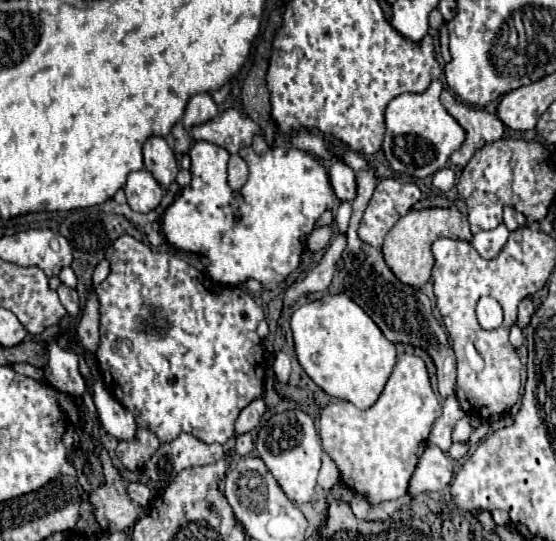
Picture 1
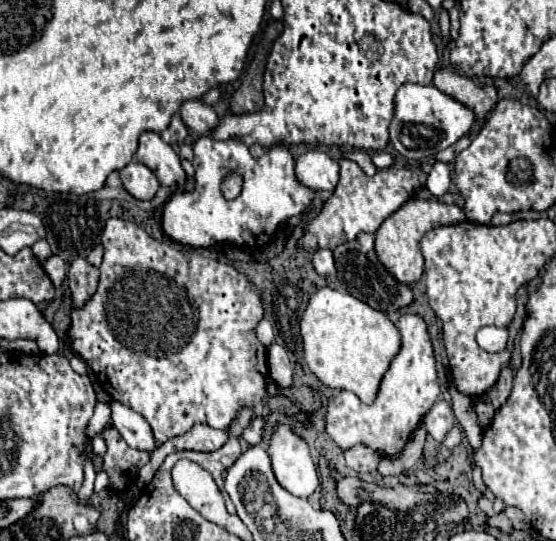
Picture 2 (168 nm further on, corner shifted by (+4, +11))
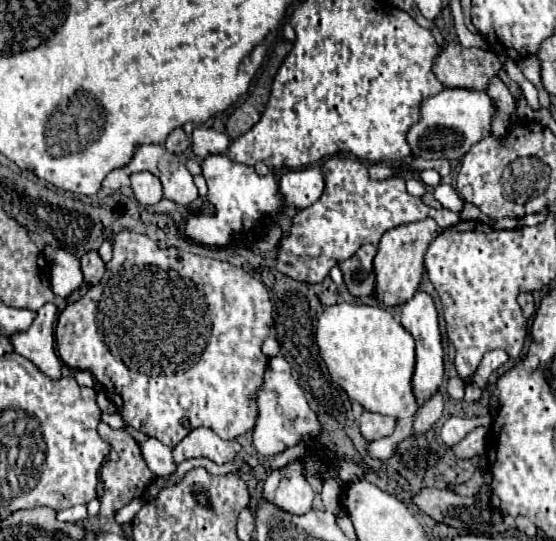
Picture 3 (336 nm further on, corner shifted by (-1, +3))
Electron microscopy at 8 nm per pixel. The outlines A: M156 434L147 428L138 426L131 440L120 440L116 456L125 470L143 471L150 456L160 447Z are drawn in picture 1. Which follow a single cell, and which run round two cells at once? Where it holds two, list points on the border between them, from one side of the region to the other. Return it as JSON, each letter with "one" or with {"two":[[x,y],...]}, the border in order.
{"A":"one"}

